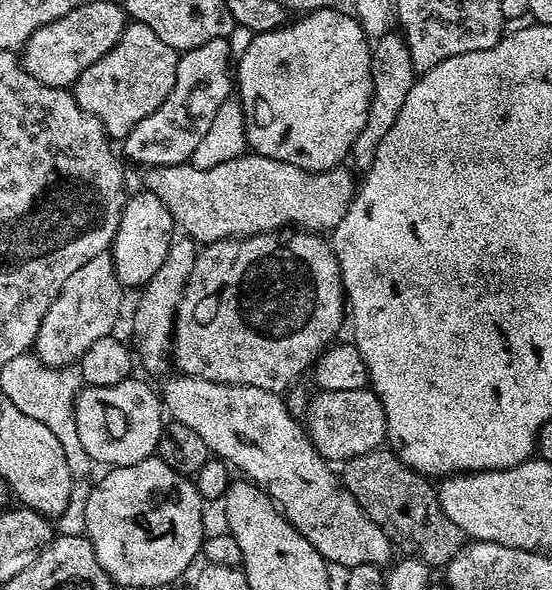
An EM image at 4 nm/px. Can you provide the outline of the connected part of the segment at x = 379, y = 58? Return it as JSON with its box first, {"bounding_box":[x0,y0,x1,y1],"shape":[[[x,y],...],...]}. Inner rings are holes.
{"bounding_box":[350,32,416,171],"shape":[[[389,32],[375,41],[371,49],[370,67],[372,68],[373,100],[370,102],[365,127],[356,138],[356,144],[350,153],[351,161],[358,162],[359,171],[369,170],[375,159],[376,149],[388,136],[388,131],[396,122],[396,116],[404,106],[405,97],[414,86],[416,71],[412,64],[410,50],[406,47],[405,39],[399,33]]]}

